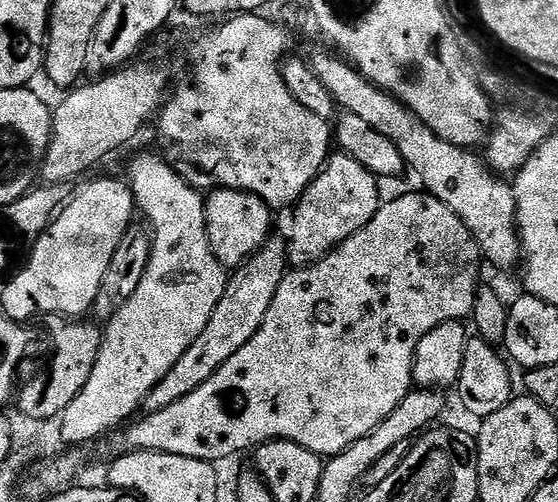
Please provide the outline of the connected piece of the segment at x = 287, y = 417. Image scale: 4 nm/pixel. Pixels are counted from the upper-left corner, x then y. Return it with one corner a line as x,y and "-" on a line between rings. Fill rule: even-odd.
428,193
420,194
401,195
390,203
389,200
382,202
368,225
359,229
359,233
347,237
347,241
327,253
327,257
310,267
299,267
286,273
279,289
275,289
275,301
271,301
271,309
267,309
267,317
263,317
263,325
259,325
259,333
255,333
255,337
251,337
251,341
247,341
247,345
243,345
243,349
239,349
239,353
235,353
235,357
227,361
227,365
211,373
211,377
207,377
207,381
203,381
199,389
187,393
187,397
175,401
175,405
167,405
167,409
142,414
136,421
118,430
109,443
110,456
128,455
131,451
158,451
179,457
218,461
217,459
229,459
240,451
252,452
273,439
286,439
295,441
295,445
303,445
303,449
311,449
311,453
316,455
332,457
355,445
359,437
367,437
367,433
371,433
371,429
375,429
379,421
387,421
387,417
391,417
391,413
395,413
395,409
409,396
409,392
414,390
413,358
419,341
423,341
423,337
427,337
427,333
431,333
435,325
443,325
443,321
468,320
472,316
475,297
482,282
483,256
471,229
467,229
467,225
463,225
463,221
459,221
459,217
455,217
455,213
451,213
451,209
443,205
443,201

